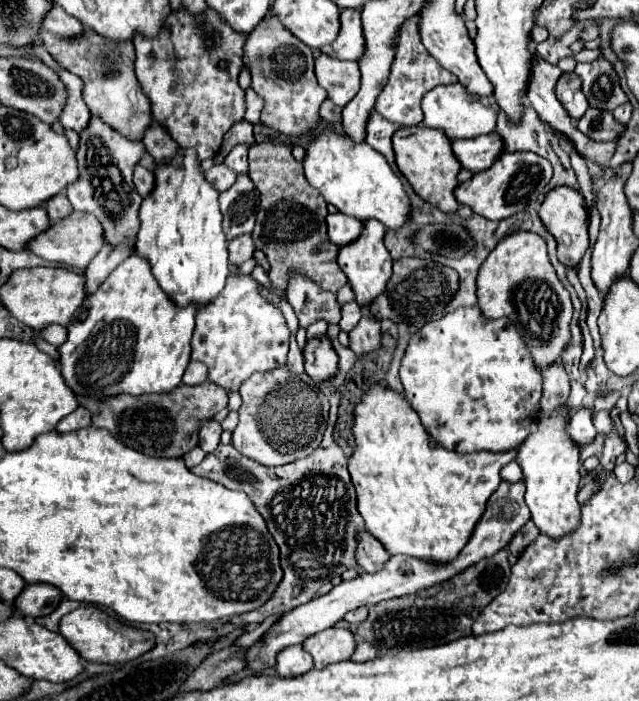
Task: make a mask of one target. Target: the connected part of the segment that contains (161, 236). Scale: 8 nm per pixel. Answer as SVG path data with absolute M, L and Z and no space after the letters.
M179 148L177 154L165 162L155 166L153 170L155 186L153 190L143 198L141 204L141 228L137 234L137 254L147 258L153 270L155 280L159 286L167 292L169 298L177 306L187 306L191 302L197 302L197 306L205 306L221 288L225 286L229 268L227 268L227 238L221 228L221 212L219 212L219 192L213 188L213 184L207 182L205 172L201 168L201 160L197 160L197 152L193 148Z

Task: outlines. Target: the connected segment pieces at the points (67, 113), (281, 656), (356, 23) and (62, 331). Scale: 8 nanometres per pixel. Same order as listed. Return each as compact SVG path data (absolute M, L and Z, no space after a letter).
M57 68L55 74L67 88L67 102L61 110L59 122L65 128L73 128L73 130L81 132L81 128L85 128L85 124L89 124L89 116L91 116L89 108L85 108L83 96L81 96L81 80L77 76L73 76L71 72L65 72L63 68Z
M289 646L277 654L275 670L279 676L299 676L313 668L313 658L303 646Z
M343 10L341 12L341 30L333 44L319 48L321 54L339 58L339 60L359 60L363 52L363 28L361 28L361 12L359 10Z
M53 324L53 328L45 328L45 332L41 332L41 338L53 346L61 346L67 340L67 328Z

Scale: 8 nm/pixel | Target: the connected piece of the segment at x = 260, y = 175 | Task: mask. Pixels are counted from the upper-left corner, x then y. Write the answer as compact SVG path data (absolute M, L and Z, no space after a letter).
M265 138L249 148L249 178L261 192L261 206L253 230L253 240L259 250L267 254L271 264L269 278L275 288L285 290L285 272L305 272L329 292L337 292L347 284L347 276L337 264L337 246L329 240L325 228L327 202L307 184L301 162L291 154L289 146L275 144Z

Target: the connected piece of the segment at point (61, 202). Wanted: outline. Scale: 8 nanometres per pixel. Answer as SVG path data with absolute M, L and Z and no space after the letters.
M61 192L61 196L55 196L53 200L49 200L49 204L45 204L45 210L47 210L49 218L51 218L53 222L57 222L57 220L67 218L67 216L73 212L73 206L71 206L71 202L67 200L65 192Z

